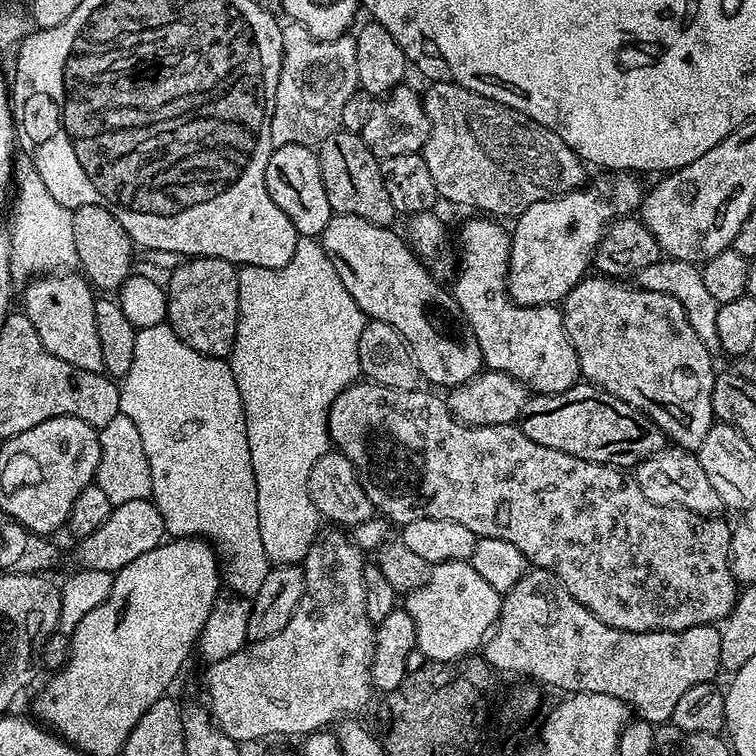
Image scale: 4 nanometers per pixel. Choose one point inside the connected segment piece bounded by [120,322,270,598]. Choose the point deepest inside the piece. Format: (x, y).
(186, 406)

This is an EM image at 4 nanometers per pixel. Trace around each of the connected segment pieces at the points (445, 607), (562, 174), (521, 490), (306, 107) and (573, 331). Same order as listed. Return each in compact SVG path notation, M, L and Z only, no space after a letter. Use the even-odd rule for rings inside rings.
M447 560L445 564L435 565L431 569L429 580L406 596L406 611L410 618L414 618L416 627L416 652L424 655L423 659L433 664L451 664L453 660L462 660L473 655L499 621L501 599L501 593L496 592L494 586L490 586L490 582L486 582L486 578L482 578L482 574L472 568L471 563Z
M438 80L427 86L428 89L423 89L422 99L430 118L430 134L424 143L422 155L426 166L430 166L436 194L441 201L465 204L468 208L477 208L480 211L477 213L492 218L515 218L534 206L534 202L560 196L563 192L573 192L585 183L585 161L546 126L510 106L494 102L457 84Z
M371 382L351 384L334 402L328 411L328 438L335 451L349 460L356 470L356 477L366 494L369 505L377 508L381 517L387 518L393 525L403 526L410 522L418 522L418 518L446 518L450 522L462 522L466 530L470 530L478 538L481 536L497 536L511 542L522 550L522 554L535 567L545 568L552 573L565 590L582 606L586 606L598 619L606 622L606 626L617 628L623 632L685 632L688 628L703 624L719 625L731 614L736 604L738 585L730 570L730 542L732 528L724 520L716 520L715 515L699 516L696 512L658 506L651 504L642 494L635 475L611 464L595 464L582 458L574 458L570 454L562 454L562 450L550 450L546 446L538 446L515 423L504 425L474 425L469 427L454 418L453 411L432 392L400 392L396 388L387 388ZM428 452L437 452L437 456L428 464Z
M300 22L283 25L280 73L272 103L270 142L273 148L291 144L318 146L340 128L342 106L358 90L355 39L345 34L336 40L316 40Z
M589 275L562 301L564 329L580 363L580 375L587 383L622 398L622 402L649 416L675 447L699 450L714 423L712 391L717 373L712 372L713 353L702 346L698 334L694 334L694 326L686 318L686 310L670 294L654 294L616 280L619 279Z

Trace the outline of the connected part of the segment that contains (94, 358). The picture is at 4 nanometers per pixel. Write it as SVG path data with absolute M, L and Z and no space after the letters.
M40 274L29 279L23 285L22 311L30 318L34 330L38 330L42 346L46 346L54 358L62 358L62 362L70 362L70 366L78 370L104 372L99 322L96 320L98 302L92 297L94 289L83 275L68 275L72 274Z

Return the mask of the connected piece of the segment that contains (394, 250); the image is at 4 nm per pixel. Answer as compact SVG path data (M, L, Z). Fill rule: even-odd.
M336 214L323 230L322 243L330 262L334 262L334 270L338 270L338 278L342 278L342 286L350 290L350 298L354 298L365 317L394 326L396 333L411 348L416 367L425 381L441 384L444 390L454 389L480 376L485 367L481 337L468 323L464 309L456 301L455 295L449 289L447 292L440 285L443 283L421 264L420 257L412 251L405 237L392 231L391 227L383 228L354 214Z

